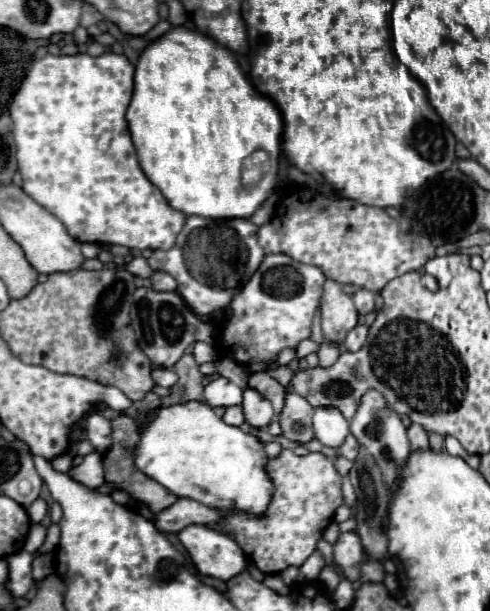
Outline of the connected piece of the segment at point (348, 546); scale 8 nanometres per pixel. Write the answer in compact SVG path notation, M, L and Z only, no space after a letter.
M354 531L342 533L338 541L334 543L334 557L332 563L342 571L344 579L356 581L360 579L360 563L362 563L362 543L358 541L358 535Z

